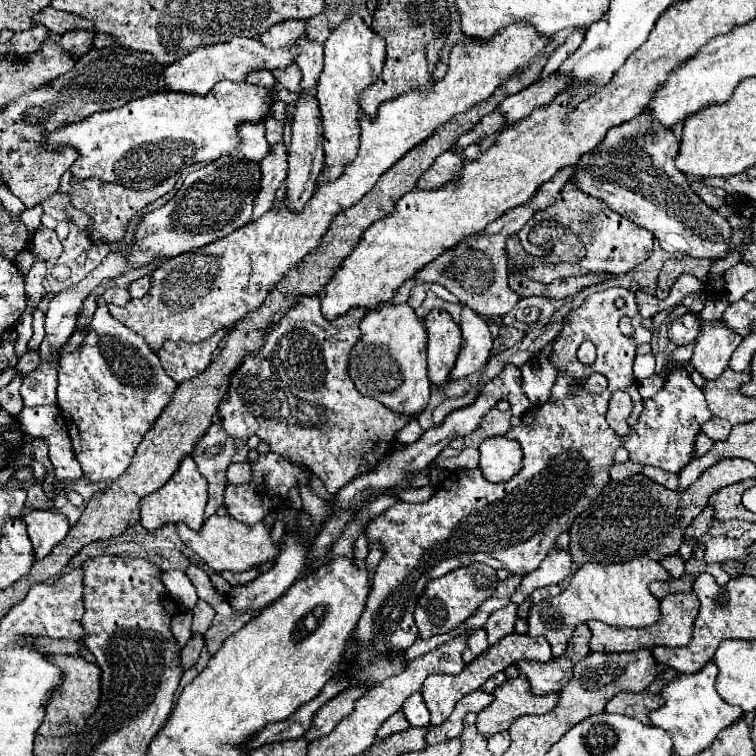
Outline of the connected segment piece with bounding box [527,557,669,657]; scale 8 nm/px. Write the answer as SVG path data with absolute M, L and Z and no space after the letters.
M649 557L633 559L627 563L613 565L597 565L585 563L573 575L569 585L561 591L561 595L553 599L545 599L539 605L533 605L529 611L529 635L545 637L553 649L555 657L561 657L567 649L569 637L573 635L579 623L587 623L591 619L603 621L613 627L649 627L659 621L659 601L651 595L651 581L667 581L669 573L657 561Z

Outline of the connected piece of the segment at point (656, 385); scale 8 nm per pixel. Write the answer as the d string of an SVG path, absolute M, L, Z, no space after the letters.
M655 373L653 377L649 377L649 379L645 379L645 381L641 381L639 383L639 395L643 397L643 399L649 399L649 397L653 397L663 385L665 385L665 377L663 375L659 375L659 373Z

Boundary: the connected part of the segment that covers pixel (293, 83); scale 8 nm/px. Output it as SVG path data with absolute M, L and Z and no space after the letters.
M293 63L289 69L279 69L279 71L273 71L273 77L289 91L297 93L299 91L299 83L301 83L301 69Z

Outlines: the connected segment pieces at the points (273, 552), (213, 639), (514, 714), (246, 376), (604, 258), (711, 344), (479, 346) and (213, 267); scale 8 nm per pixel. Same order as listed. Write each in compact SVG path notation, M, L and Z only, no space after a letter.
M213 515L203 523L201 531L193 531L187 525L177 525L177 533L183 543L187 543L187 547L215 571L249 571L267 561L275 561L281 551L281 543L275 543L271 539L271 525L267 525L265 521L259 521L255 525L241 525L229 515Z
M189 565L185 575L191 579L191 583L197 589L197 595L207 601L213 609L215 609L215 619L211 623L211 629L205 633L205 643L209 653L213 655L215 651L219 651L219 647L223 645L223 641L233 635L235 631L239 631L253 615L257 615L257 611L249 611L249 613L237 613L231 609L229 601L225 595L221 595L213 585L209 575L199 569L197 565Z
M525 677L505 681L505 685L499 685L493 695L495 701L477 715L477 729L485 737L507 731L521 715L543 715L559 701L559 693L533 695Z
M305 297L305 301L301 301L297 309L291 309L279 321L277 329L269 333L261 353L249 355L233 373L227 401L219 407L223 427L233 439L247 439L251 433L259 435L261 441L269 443L271 451L309 467L331 495L337 495L337 491L355 477L373 471L393 445L395 435L411 421L411 417L401 417L379 401L361 395L347 377L349 349L359 337L359 321L363 319L363 313L367 311L353 309L353 313L331 323L321 317L319 297Z
M565 185L563 191L559 193L557 201L543 209L537 211L527 223L525 227L517 233L521 240L521 245L530 243L528 235L531 229L545 219L553 219L557 223L561 223L565 229L569 229L579 237L579 241L585 245L585 259L581 259L575 265L567 265L567 263L559 263L559 265L535 265L529 267L527 273L529 277L533 277L535 281L543 281L543 283L551 283L555 279L565 279L565 277L579 277L579 275L587 275L587 273L609 273L609 275L621 275L627 273L631 269L635 269L637 265L641 265L643 261L647 261L653 253L653 245L655 245L655 237L653 233L649 233L645 227L621 217L619 213L611 211L609 205L605 205L601 199L589 197L587 193L581 193L577 189L577 185Z
M703 323L691 363L705 379L717 379L729 367L729 359L741 341L743 337L725 329L725 323Z
M463 307L459 327L463 333L463 345L461 345L459 357L455 361L455 367L449 373L451 381L457 381L471 373L481 371L489 359L491 345L493 345L489 325L485 321L481 321L477 317L477 313L473 313L469 307Z
M517 21L499 29L491 39L465 39L455 43L449 51L449 69L441 81L435 81L427 91L415 89L383 103L377 121L369 117L359 121L361 147L355 161L345 167L345 173L337 181L321 185L301 213L289 213L285 203L281 203L269 209L259 221L233 231L221 241L163 261L151 275L153 293L131 299L127 307L109 305L111 315L139 333L153 351L165 341L201 343L219 329L231 329L243 321L247 313L259 309L281 277L321 243L339 211L355 205L407 151L431 137L439 125L451 121L457 113L465 113L485 101L505 79L525 67L549 43L551 37L537 33L527 21Z

